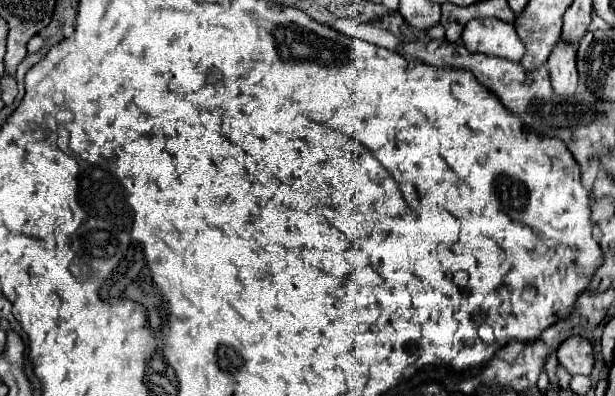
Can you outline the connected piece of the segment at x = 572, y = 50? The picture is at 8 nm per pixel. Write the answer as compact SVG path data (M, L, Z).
M558 41L548 57L548 71L552 89L558 95L574 95L578 85L576 47L568 47L568 43Z

